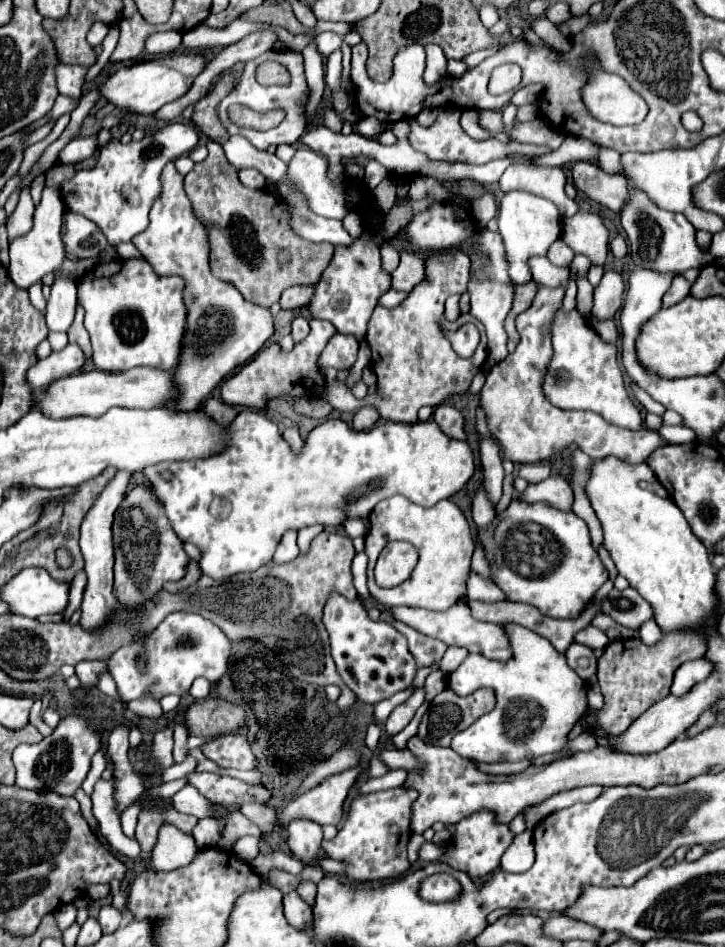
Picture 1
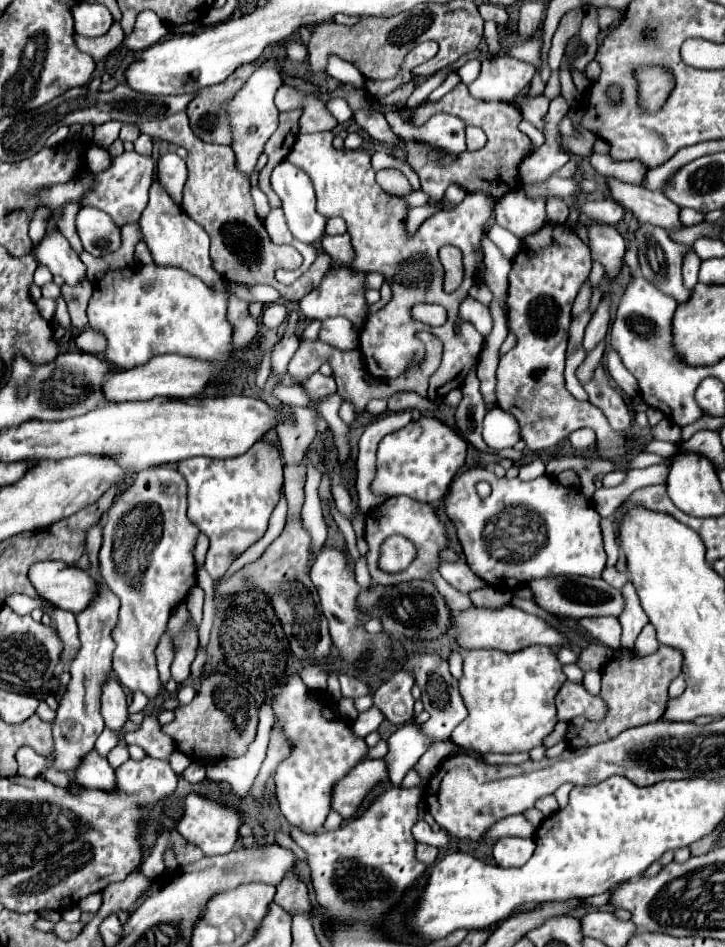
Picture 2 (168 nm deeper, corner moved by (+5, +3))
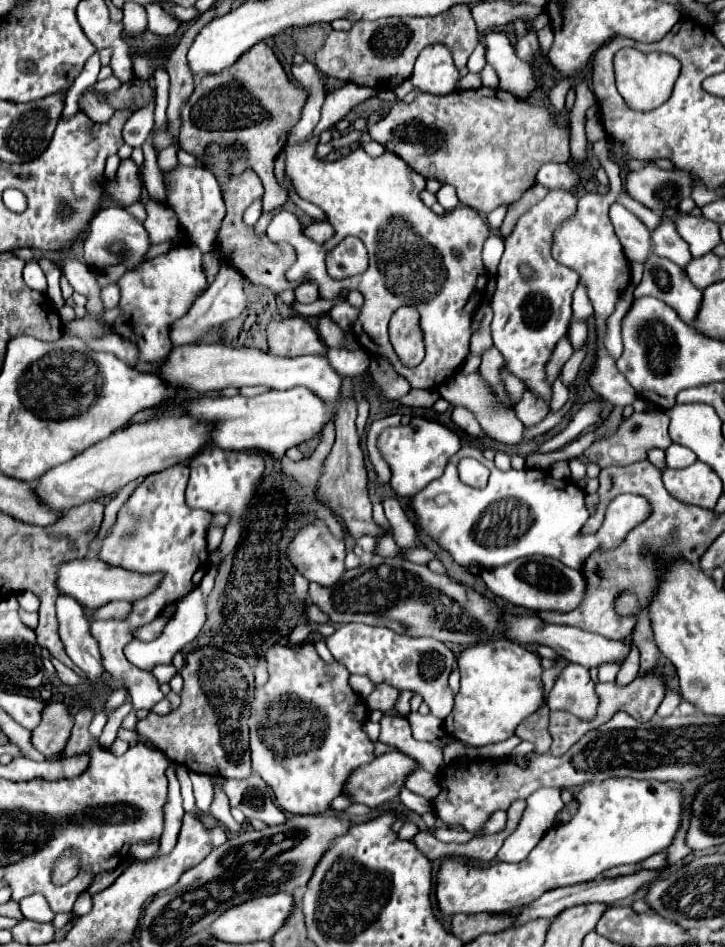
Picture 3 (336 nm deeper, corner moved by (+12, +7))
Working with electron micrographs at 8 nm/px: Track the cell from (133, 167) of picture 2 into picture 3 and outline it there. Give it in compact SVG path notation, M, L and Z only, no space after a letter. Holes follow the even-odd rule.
M126 159L118 167L116 181L106 183L106 193L108 197L120 201L124 207L132 205L140 197L140 185L142 185L142 175L140 169L132 159Z

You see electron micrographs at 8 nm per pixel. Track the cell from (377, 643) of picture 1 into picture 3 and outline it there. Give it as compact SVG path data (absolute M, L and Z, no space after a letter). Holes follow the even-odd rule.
M306 523L300 527L300 531L296 533L296 537L292 539L292 545L288 545L286 551L288 561L294 565L294 569L306 577L308 581L320 583L324 587L332 587L344 573L344 557L346 557L346 549L344 549L344 541L338 541L326 525L320 523Z

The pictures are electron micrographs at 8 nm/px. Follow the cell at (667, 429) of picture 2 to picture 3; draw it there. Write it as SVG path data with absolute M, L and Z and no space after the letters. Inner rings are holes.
M652 411L652 413L632 413L628 419L624 417L618 425L618 429L612 435L598 437L586 451L584 457L598 465L598 467L612 467L612 465L630 465L634 461L642 461L648 457L650 449L662 449L666 451L672 445L672 439L668 435L668 423L664 411Z

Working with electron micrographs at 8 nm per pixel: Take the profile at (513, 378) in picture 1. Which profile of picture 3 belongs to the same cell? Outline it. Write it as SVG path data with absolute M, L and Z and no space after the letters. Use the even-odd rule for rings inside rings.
M552 189L548 195L526 211L514 231L504 239L504 255L498 267L498 287L492 297L492 341L506 359L506 367L512 375L520 377L530 391L540 393L550 401L552 389L546 383L544 367L556 347L556 343L568 333L572 319L572 293L578 287L578 273L556 263L550 255L554 229L574 215L578 197L572 191ZM528 263L534 269L534 279L522 283L520 265Z

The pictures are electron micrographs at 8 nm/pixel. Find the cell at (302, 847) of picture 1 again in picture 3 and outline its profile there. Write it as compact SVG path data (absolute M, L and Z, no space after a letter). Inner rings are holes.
M312 641L296 647L276 643L266 651L266 661L270 677L266 685L256 689L248 719L252 769L270 785L284 811L294 815L326 813L332 799L342 793L350 773L374 759L374 743L364 731L370 709L368 705L354 709L364 699L350 687L348 669L336 661L324 663ZM292 745L320 747L288 753Z

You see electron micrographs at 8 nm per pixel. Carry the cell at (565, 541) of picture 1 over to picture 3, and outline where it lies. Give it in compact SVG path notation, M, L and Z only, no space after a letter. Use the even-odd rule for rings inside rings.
M464 445L452 457L440 479L432 481L410 499L410 509L420 529L446 549L456 563L470 565L478 561L486 569L506 565L526 555L548 555L562 559L562 563L572 569L582 569L584 559L592 551L598 547L604 550L617 547L629 531L652 513L652 505L642 495L622 494L609 504L599 530L595 534L582 535L580 529L588 519L588 511L584 493L576 483L558 481L544 469L500 471L494 461L488 461L482 451L472 445ZM462 457L474 457L492 471L484 489L474 489L460 481L458 461Z

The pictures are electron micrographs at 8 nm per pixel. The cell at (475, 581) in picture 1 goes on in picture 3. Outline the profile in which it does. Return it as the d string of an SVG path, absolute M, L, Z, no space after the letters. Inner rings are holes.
M390 497L390 499L382 501L382 505L384 505L386 519L388 519L390 527L392 527L396 545L398 545L398 547L422 547L422 545L416 543L416 537L418 537L416 527L414 527L414 523L406 517L406 513L404 513L404 509L400 507L398 499Z

